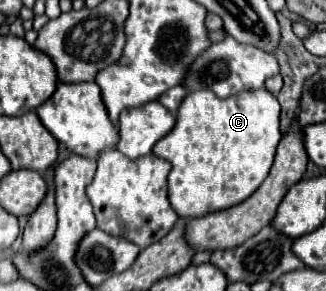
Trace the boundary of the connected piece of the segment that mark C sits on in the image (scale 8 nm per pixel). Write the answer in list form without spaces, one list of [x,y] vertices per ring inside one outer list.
[[[258,89],[228,99],[218,99],[212,91],[194,91],[182,101],[174,129],[152,151],[172,165],[168,175],[172,207],[180,217],[192,219],[248,199],[266,179],[280,139],[280,103],[270,91]]]

